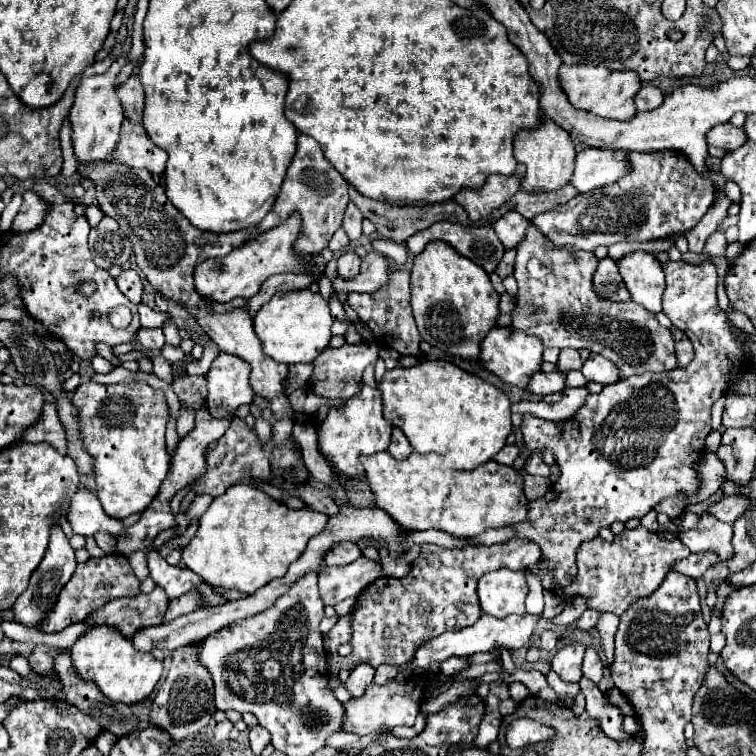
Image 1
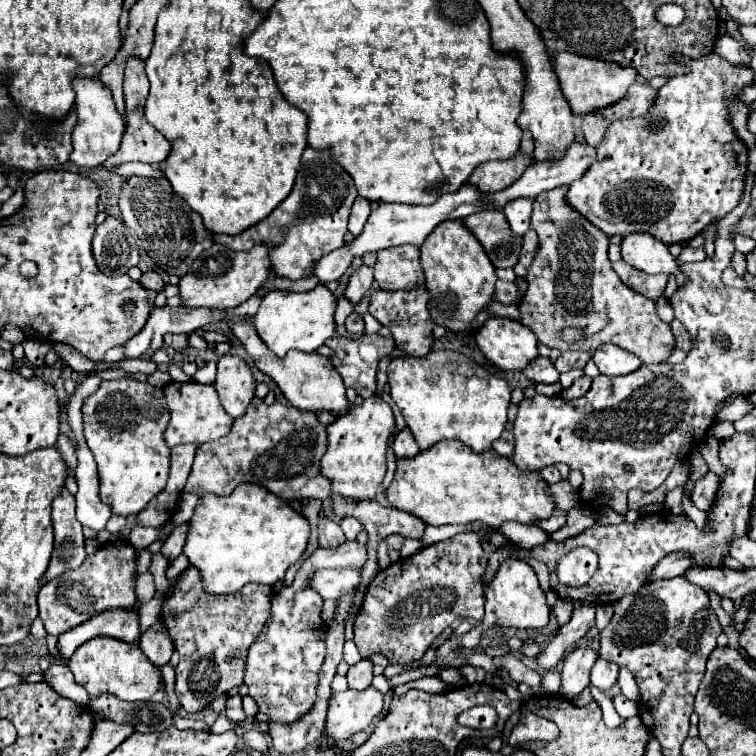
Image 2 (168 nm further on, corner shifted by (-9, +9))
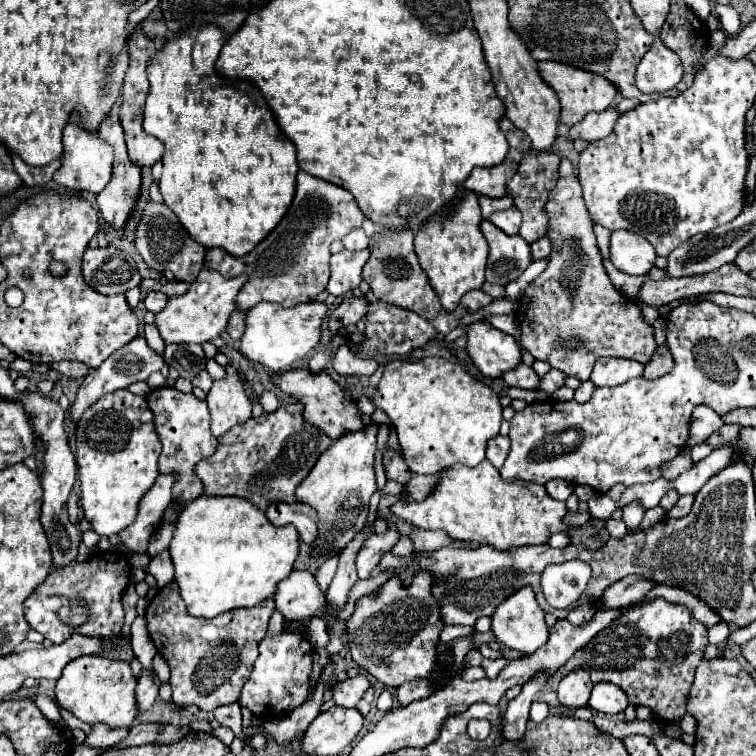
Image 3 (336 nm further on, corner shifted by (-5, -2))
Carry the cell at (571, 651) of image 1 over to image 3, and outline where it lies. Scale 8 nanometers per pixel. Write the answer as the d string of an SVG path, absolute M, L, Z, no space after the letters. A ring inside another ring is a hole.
M573 669L569 675L565 675L557 687L557 695L563 707L587 707L589 693L591 693L591 679L585 669Z

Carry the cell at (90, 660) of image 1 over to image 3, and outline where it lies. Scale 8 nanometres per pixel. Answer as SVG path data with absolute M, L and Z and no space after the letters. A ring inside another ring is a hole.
M85 655L67 663L67 667L63 669L63 675L55 685L55 703L73 713L79 721L89 725L103 723L109 729L131 727L137 715L135 685L137 681L125 661L115 661L99 655Z

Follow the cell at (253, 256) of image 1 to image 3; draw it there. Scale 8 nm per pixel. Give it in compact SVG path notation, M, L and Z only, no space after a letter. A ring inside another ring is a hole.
M207 267L201 269L199 277L191 283L189 291L181 297L169 299L167 307L155 315L155 327L161 333L161 339L165 345L169 343L207 343L213 337L219 337L221 331L225 331L229 315L235 311L235 297L237 291L243 287L245 275L235 279L225 279L223 275L217 275L215 271L209 271Z

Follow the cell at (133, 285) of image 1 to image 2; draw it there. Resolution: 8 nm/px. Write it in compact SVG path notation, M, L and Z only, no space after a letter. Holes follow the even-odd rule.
M143 272L143 276L141 276L139 282L147 290L155 290L155 292L163 290L163 280L161 280L161 276L157 272Z

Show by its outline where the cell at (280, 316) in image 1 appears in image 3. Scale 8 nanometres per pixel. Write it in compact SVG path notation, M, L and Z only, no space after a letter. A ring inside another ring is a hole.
M259 303L247 311L245 333L239 341L239 353L253 363L277 373L291 367L297 359L307 357L319 345L321 323L327 313L325 303L301 303L297 307L277 307L277 303Z

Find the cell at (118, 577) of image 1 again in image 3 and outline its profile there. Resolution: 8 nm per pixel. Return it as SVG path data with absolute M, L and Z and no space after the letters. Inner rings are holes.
M101 551L83 563L53 569L49 577L27 597L25 619L31 629L39 631L53 643L63 643L75 633L115 641L123 625L125 613L121 607L121 597L129 583L129 575L131 567L121 551Z

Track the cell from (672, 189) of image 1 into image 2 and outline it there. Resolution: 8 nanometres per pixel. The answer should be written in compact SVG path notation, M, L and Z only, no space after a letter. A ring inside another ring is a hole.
M717 54L693 60L687 74L669 78L669 82L659 88L657 104L653 104L651 112L643 118L625 118L611 124L605 140L597 146L597 160L593 162L593 168L569 186L569 206L607 236L647 232L665 244L681 244L701 234L711 222L721 220L741 202L747 170L747 148L729 126L725 100L737 98L741 88L751 82L751 68L733 66ZM649 118L663 118L665 126L653 132L647 128Z

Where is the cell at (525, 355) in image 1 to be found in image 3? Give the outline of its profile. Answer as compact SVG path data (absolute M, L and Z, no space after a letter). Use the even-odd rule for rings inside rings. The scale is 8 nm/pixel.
M487 321L467 327L467 353L475 367L487 377L501 377L521 363L517 341Z

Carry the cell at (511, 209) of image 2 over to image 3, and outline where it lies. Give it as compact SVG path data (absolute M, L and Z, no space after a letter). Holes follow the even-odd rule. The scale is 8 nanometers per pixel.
M509 207L505 211L491 213L489 221L501 231L505 231L507 235L515 235L519 233L519 227L521 227L521 211L517 211L517 207Z

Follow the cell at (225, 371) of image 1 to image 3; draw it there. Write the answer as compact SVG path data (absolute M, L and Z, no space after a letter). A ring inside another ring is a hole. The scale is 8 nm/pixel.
M227 375L223 381L215 381L207 393L207 405L211 413L211 433L215 437L251 417L251 401L237 375Z

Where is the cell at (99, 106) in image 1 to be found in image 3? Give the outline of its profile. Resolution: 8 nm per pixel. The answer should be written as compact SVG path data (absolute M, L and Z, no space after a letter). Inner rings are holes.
M73 115L75 119L71 119L69 125L63 129L63 157L61 167L53 175L53 181L69 191L91 191L97 195L105 189L105 185L111 179L113 149L97 133L85 133L85 129L79 127L79 115Z

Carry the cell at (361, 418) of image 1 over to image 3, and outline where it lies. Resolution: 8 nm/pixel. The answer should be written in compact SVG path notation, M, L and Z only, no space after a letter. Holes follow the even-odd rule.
M377 425L365 427L365 431L355 431L337 439L315 463L313 471L297 485L295 497L317 511L317 539L313 543L313 561L319 551L341 551L365 525L369 513L369 499L377 491L375 487L375 461L377 451Z

